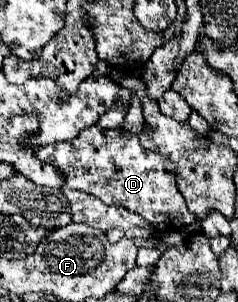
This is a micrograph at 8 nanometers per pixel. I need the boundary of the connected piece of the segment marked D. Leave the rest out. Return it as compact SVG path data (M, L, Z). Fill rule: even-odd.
M94 125L84 129L74 141L44 145L36 153L40 161L50 163L64 173L70 189L96 195L106 205L126 207L152 225L160 225L164 231L180 231L184 225L196 221L196 215L190 215L186 201L176 187L172 163L164 155L144 149L138 135L132 135L126 129L100 129Z

